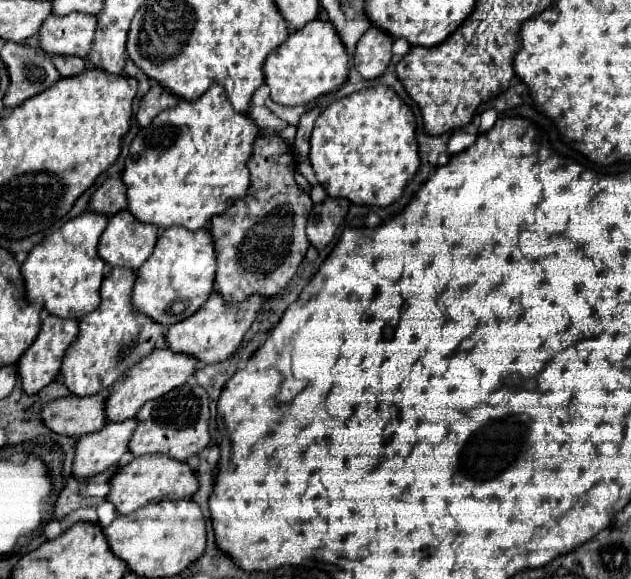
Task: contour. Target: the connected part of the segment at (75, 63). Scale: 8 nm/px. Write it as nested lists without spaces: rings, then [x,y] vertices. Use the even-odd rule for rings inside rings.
[[[52,57],[58,73],[62,77],[72,77],[72,75],[78,75],[84,71],[86,63],[82,57]]]

